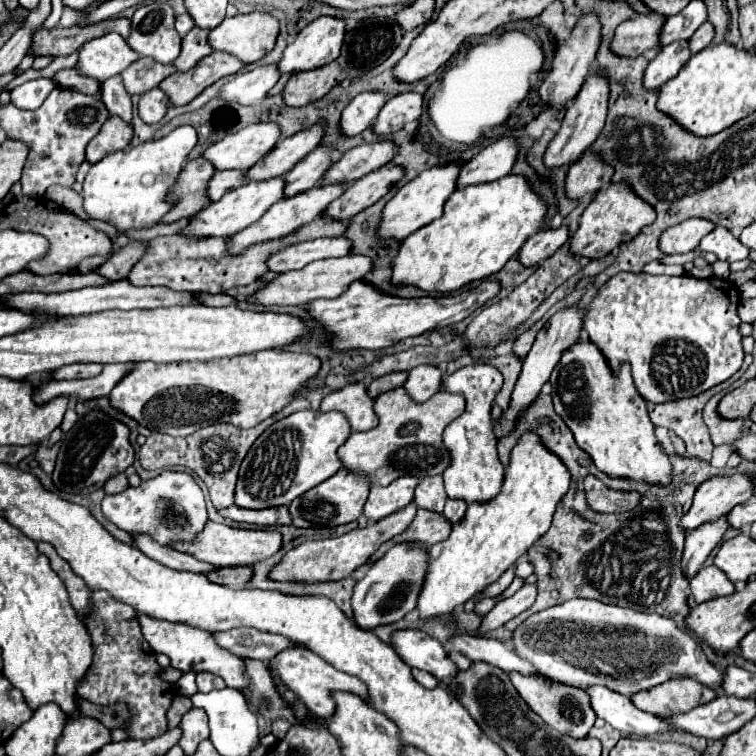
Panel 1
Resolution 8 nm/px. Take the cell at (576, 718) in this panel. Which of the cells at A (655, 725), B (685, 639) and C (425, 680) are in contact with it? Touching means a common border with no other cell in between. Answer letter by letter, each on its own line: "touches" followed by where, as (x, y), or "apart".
A: touches (588, 700)
B: touches (566, 683)
C: apart

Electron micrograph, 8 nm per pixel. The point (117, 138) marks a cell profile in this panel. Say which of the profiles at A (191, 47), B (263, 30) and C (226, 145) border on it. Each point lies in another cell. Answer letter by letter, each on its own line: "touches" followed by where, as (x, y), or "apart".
A: apart
B: apart
C: apart

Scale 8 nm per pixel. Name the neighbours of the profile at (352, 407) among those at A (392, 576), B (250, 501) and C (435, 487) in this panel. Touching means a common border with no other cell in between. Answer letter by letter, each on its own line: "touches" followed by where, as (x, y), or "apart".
A: apart
B: touches (342, 413)
C: apart

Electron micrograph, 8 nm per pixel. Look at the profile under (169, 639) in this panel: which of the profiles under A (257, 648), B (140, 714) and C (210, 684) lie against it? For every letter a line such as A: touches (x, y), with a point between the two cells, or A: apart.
A: touches (225, 648)
B: touches (142, 633)
C: touches (215, 674)

